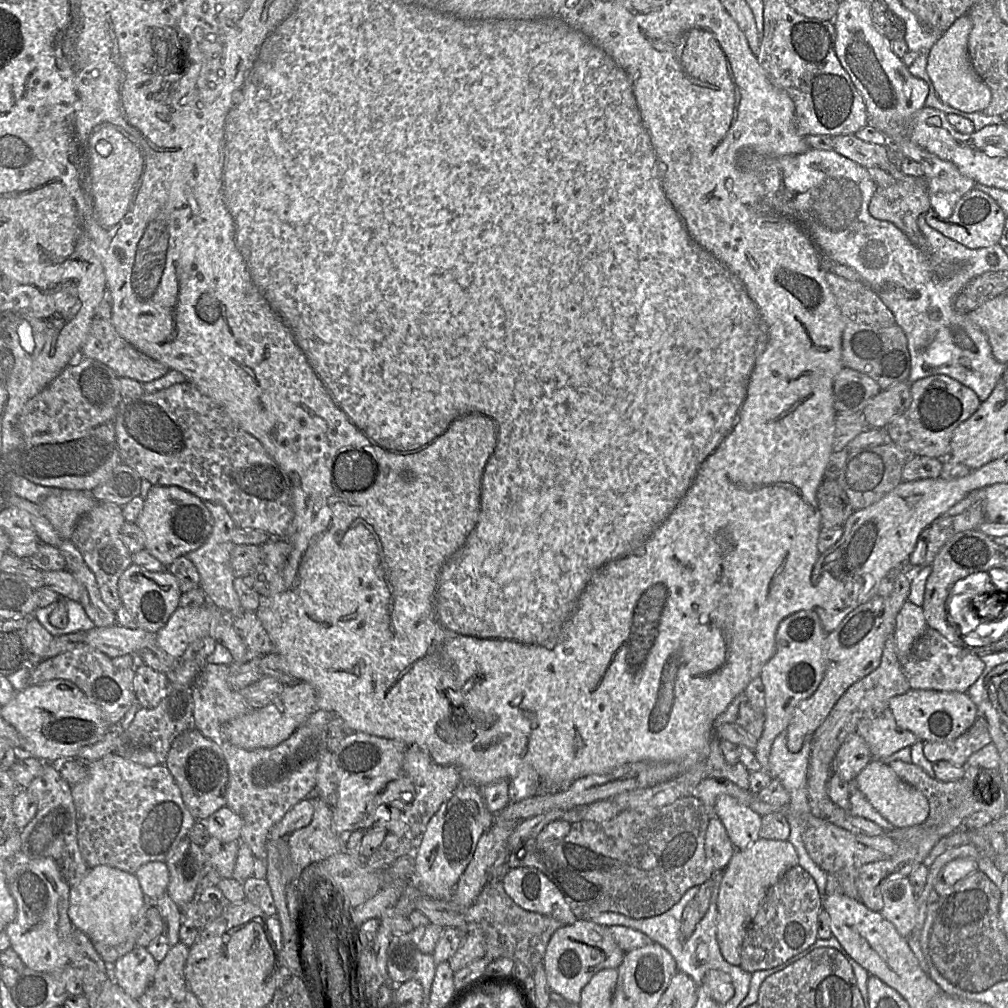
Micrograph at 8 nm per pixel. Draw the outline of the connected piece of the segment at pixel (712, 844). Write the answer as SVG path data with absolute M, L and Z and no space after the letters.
M711 817L705 836L705 855L713 871L724 871L736 849L718 818Z

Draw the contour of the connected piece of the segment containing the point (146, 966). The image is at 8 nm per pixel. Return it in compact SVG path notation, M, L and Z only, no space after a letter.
M136 946L110 966L111 977L132 999L139 999L152 982L157 965L147 948Z

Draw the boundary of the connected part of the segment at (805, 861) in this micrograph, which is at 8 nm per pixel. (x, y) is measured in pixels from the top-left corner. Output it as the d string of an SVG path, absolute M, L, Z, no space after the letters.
M786 729L782 731L774 740L771 746L768 767L766 771L773 779L779 780L790 795L789 804L786 806L787 813L785 817L790 825L790 835L788 841L795 848L798 855L798 865L807 871L815 880L817 888L821 896L826 895L827 873L825 873L809 856L804 842L804 820L806 813L810 812L807 792L807 772L810 760L812 735L807 735L804 738L803 746L800 752L792 753L787 748L787 733Z

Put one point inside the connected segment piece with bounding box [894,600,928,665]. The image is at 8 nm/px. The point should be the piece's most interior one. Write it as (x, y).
(910, 624)

